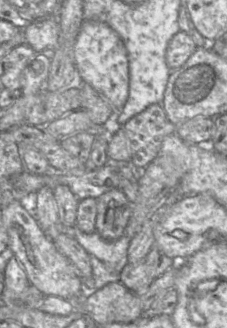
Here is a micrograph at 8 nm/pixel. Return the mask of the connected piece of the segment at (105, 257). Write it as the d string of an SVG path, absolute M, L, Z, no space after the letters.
M69 227L72 236L87 251L112 270L120 270L127 263L127 252L132 239L122 236L117 240L108 241L103 239L97 232L84 233L78 227Z

